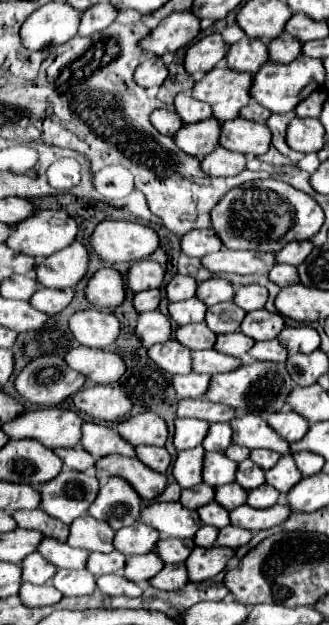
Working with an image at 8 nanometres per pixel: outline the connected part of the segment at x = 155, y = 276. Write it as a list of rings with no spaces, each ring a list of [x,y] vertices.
[[[136,261],[128,271],[128,287],[138,293],[144,289],[158,289],[162,285],[164,271],[156,261]]]

